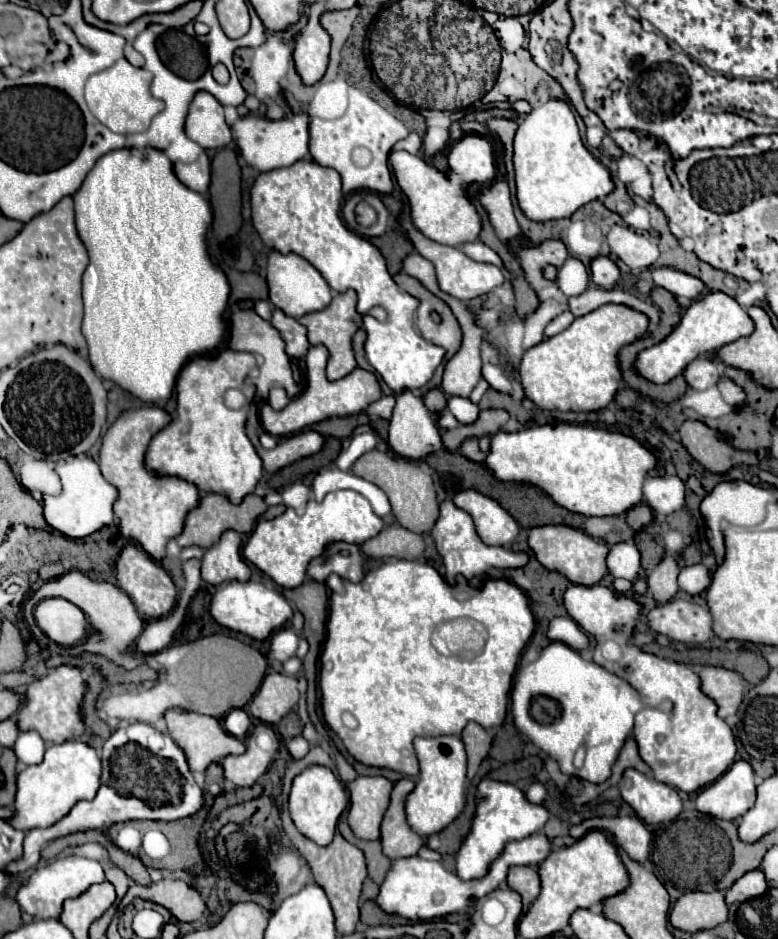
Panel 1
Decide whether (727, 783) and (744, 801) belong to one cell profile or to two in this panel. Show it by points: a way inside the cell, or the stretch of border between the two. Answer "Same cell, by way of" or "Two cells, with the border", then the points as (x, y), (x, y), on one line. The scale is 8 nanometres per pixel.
Same cell, by way of (738, 779)

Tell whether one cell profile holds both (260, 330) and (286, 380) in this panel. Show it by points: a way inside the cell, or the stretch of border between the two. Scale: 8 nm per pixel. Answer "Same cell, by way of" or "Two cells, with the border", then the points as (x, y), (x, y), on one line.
Same cell, by way of (270, 353)

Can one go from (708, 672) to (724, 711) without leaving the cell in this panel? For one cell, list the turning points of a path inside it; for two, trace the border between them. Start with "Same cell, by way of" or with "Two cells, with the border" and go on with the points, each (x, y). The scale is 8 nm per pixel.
Same cell, by way of (720, 693)

